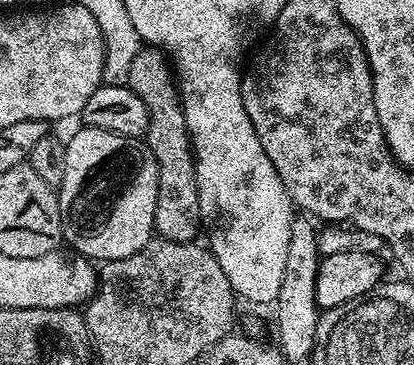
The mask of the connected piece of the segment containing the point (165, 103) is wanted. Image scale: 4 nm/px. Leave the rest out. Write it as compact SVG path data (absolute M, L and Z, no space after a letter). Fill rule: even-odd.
M143 47L133 59L128 82L131 90L143 100L149 111L145 141L157 159L159 168L155 232L170 241L195 241L198 233L201 233L195 150L191 147L191 132L187 129L177 78L164 50Z

